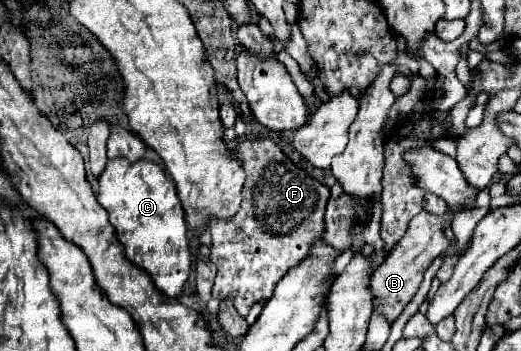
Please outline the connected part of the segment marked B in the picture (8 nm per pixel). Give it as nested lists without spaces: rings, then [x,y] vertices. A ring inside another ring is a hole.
[[[421,211],[421,215],[417,215],[409,223],[409,229],[407,229],[405,237],[391,249],[387,259],[373,273],[373,277],[371,277],[373,311],[387,317],[389,323],[393,323],[401,315],[403,307],[417,293],[417,289],[423,281],[423,273],[429,267],[429,263],[451,245],[451,241],[443,235],[443,229],[449,227],[449,223],[451,223],[451,219],[433,217],[427,211]]]

